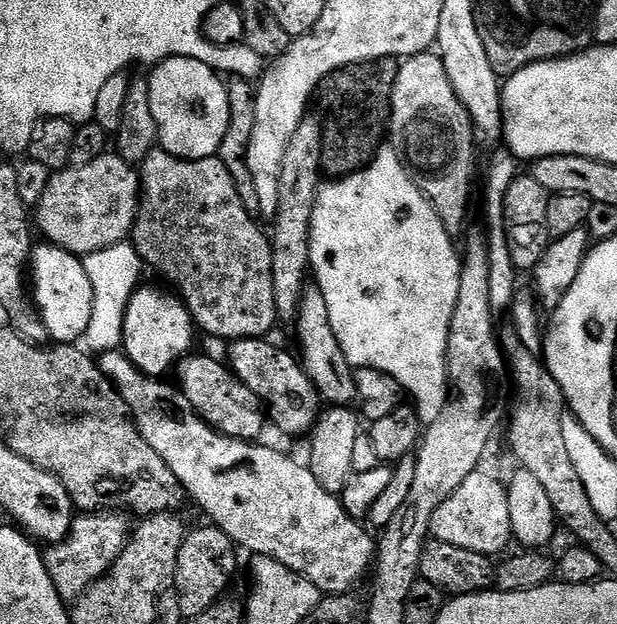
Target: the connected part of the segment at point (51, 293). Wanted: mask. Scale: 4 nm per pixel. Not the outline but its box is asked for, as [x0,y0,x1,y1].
[30,243,95,344]

